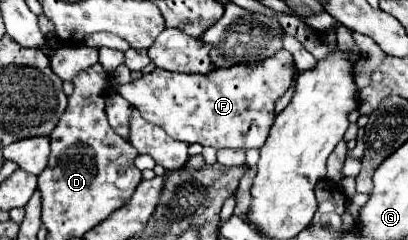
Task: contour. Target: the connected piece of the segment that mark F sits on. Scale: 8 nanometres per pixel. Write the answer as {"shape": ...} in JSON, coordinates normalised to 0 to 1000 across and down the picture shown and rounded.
{"shape":[[[694,204],[645,263],[527,288],[507,313],[380,288],[336,338],[297,354],[292,396],[306,404],[355,504],[400,529],[400,546],[434,588],[488,596],[522,621],[640,621],[674,504],[674,429],[708,371],[718,313],[718,238]]]}

